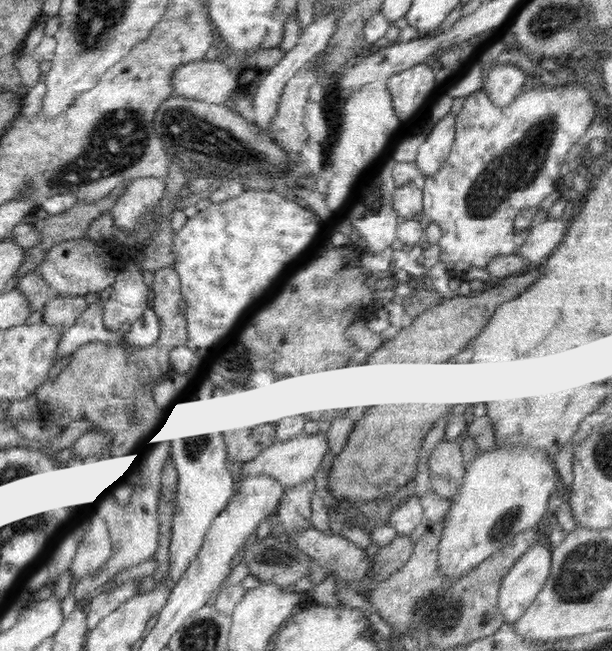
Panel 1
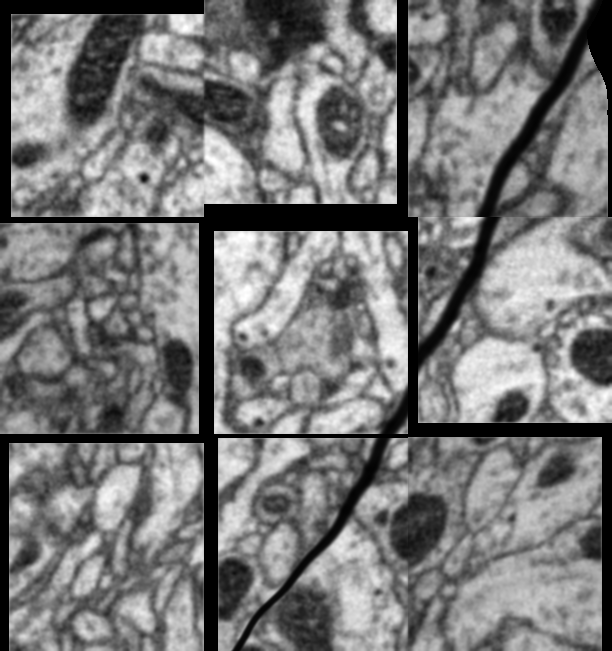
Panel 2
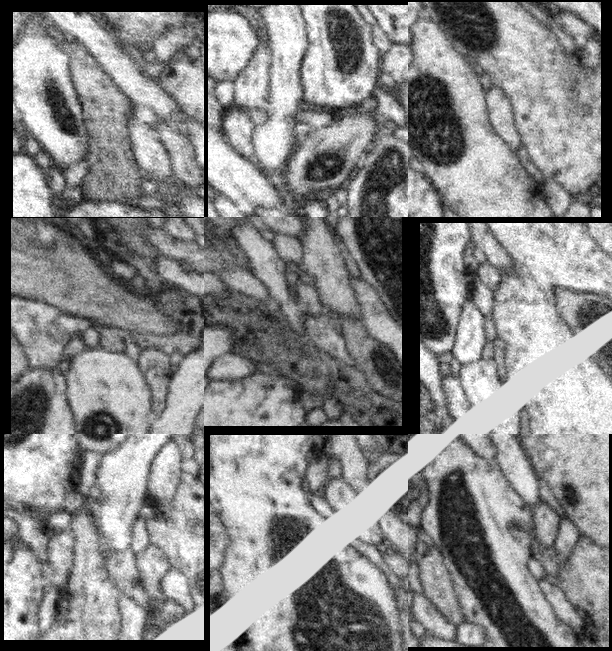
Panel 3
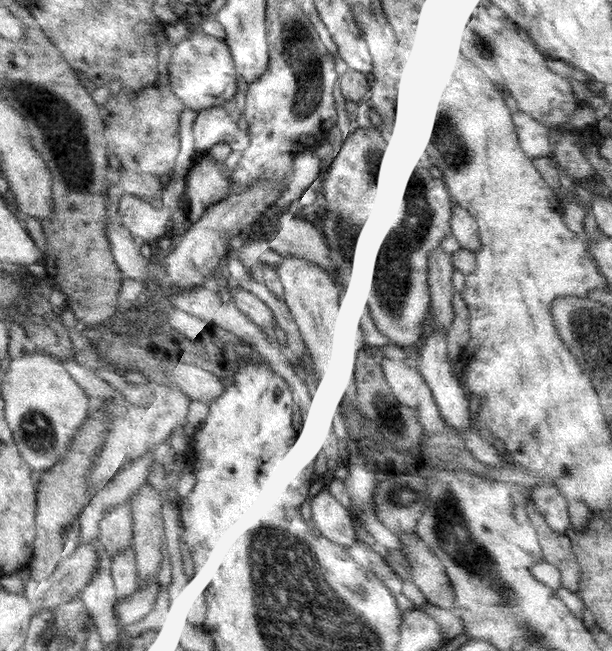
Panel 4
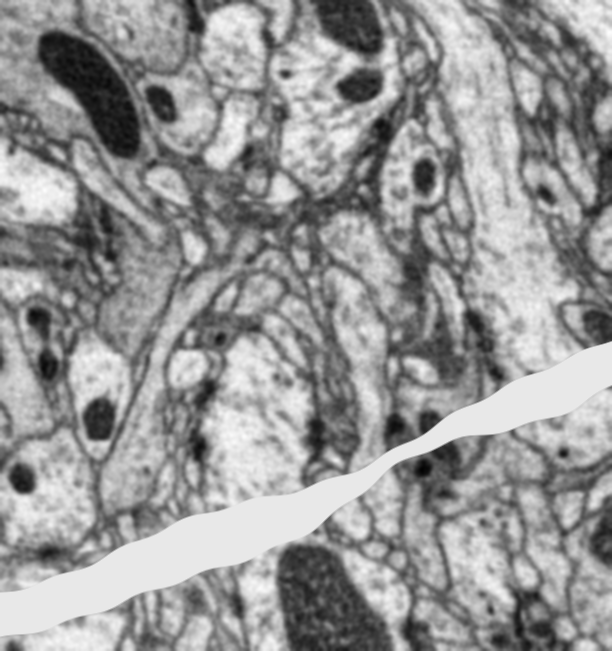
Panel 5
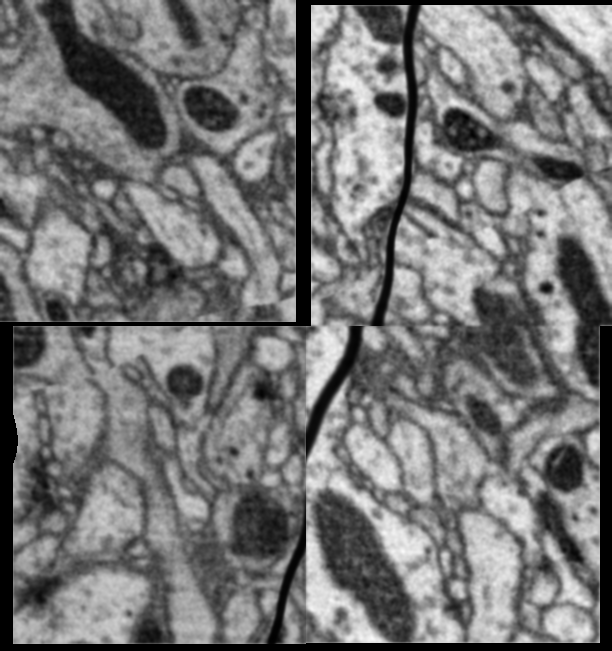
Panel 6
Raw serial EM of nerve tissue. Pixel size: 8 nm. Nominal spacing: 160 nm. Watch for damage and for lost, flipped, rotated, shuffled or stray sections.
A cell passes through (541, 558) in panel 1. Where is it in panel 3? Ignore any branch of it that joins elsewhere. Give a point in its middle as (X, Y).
(123, 476)

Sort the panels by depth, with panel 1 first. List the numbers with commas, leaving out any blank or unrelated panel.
1, 2, 3, 4, 5, 6

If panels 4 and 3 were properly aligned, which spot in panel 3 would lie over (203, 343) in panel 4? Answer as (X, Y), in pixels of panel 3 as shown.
(215, 331)

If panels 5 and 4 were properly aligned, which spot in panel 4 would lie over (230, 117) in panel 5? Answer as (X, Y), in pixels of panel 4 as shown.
(200, 143)

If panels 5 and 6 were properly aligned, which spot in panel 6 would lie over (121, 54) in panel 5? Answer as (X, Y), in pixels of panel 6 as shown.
(155, 60)

